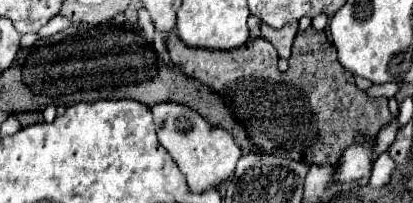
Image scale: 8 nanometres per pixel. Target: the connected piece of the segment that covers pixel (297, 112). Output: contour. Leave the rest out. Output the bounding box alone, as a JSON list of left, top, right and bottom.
[165,28,391,166]

